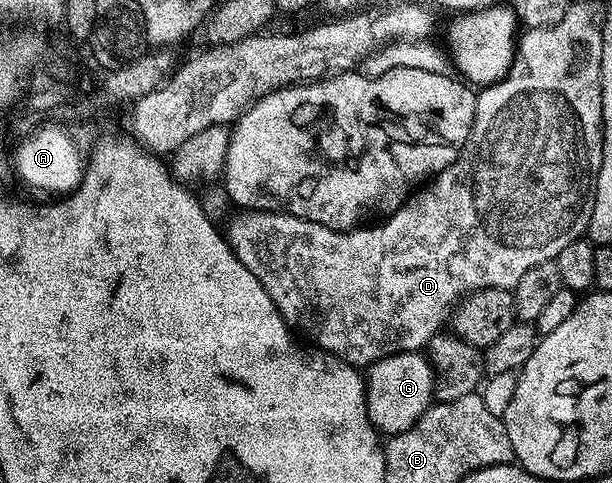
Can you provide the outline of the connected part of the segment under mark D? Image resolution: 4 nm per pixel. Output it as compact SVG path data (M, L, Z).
M491 85L485 86L477 94L476 115L470 128L470 134L466 140L466 146L462 148L456 160L448 168L443 169L429 183L423 184L413 195L406 198L406 204L401 205L397 211L389 214L385 218L383 225L374 225L371 229L355 227L345 231L330 229L326 225L321 225L315 221L309 221L303 217L297 217L285 211L275 211L272 209L248 209L238 211L230 221L230 233L228 229L228 240L230 249L256 275L260 287L268 291L272 303L280 311L280 315L290 326L291 330L303 333L307 337L307 342L313 343L317 348L323 349L326 353L334 353L338 357L343 357L347 363L355 367L369 367L374 362L387 357L393 353L413 353L425 347L431 339L447 324L448 318L459 300L477 289L509 289L513 290L516 283L520 283L520 275L536 263L553 261L564 251L568 243L579 240L590 228L590 216L594 206L594 183L596 180L595 170L592 168L592 159L584 159L584 149L580 143L578 129L570 117L560 117L560 125L554 125L554 135L550 137L542 135L542 139L552 139L554 141L530 141L534 145L480 145L480 135L496 115L496 111L504 105L500 103L506 93L496 93L494 97Z

